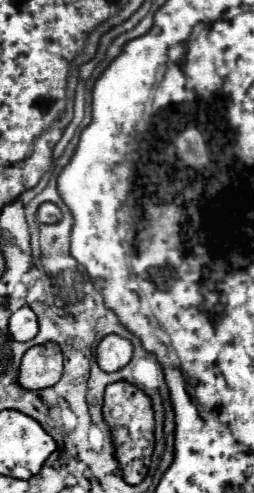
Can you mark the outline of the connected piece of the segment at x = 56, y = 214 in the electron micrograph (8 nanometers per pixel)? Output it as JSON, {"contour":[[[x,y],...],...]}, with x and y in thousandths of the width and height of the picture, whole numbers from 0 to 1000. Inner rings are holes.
{"contour":[[[173,410],[150,426],[150,446],[173,450],[173,454],[213,454],[213,450],[236,450],[244,446],[244,430],[220,414],[205,410]]]}

